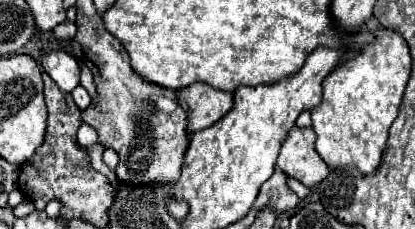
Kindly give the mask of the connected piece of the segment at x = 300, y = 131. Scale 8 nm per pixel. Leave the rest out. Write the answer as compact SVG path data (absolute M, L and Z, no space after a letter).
M291 127L281 143L277 159L277 167L281 167L287 177L301 181L305 187L313 187L329 175L327 163L315 151L315 139L317 135L311 127Z

